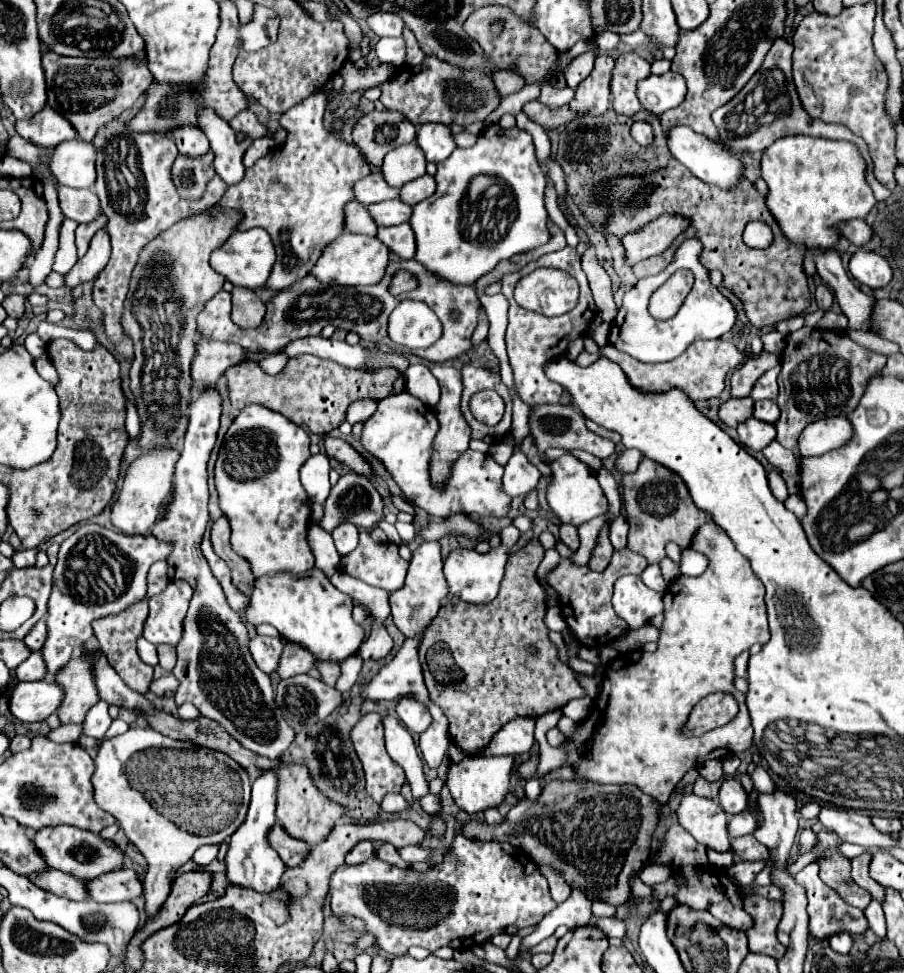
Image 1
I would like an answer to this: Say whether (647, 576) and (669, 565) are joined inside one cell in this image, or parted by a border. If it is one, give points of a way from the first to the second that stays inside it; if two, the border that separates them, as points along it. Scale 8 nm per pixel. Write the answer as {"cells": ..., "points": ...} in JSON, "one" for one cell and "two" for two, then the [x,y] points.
{"cells":"two","points":[[660,564],[662,577],[668,585]]}

